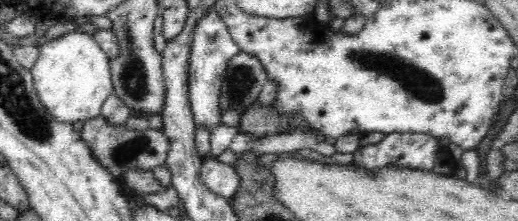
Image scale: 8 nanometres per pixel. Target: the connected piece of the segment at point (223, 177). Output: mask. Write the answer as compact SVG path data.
M213 157L202 160L200 176L207 188L225 200L237 194L239 181L241 181L234 166Z

